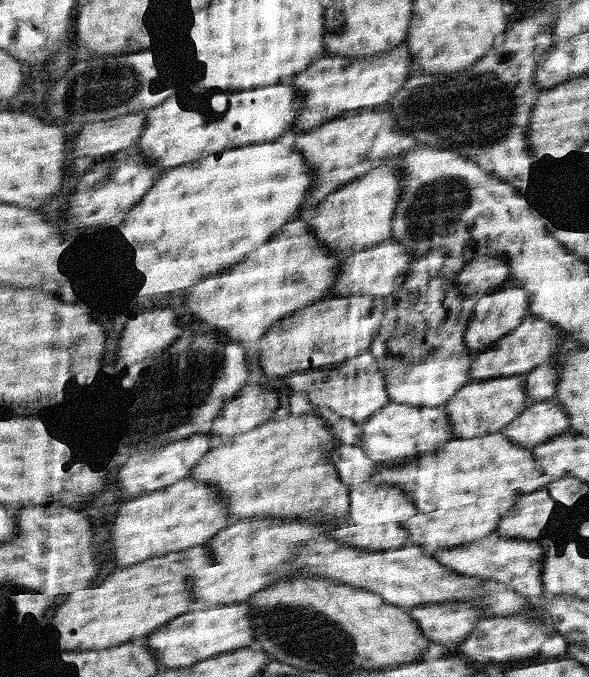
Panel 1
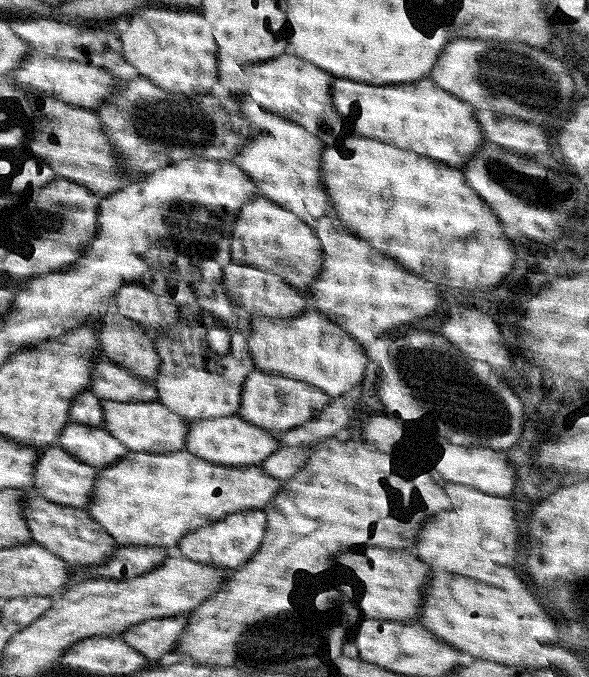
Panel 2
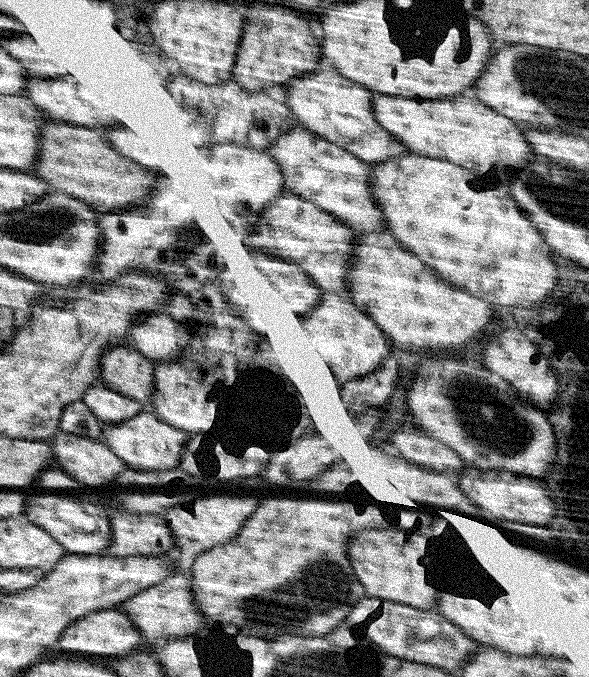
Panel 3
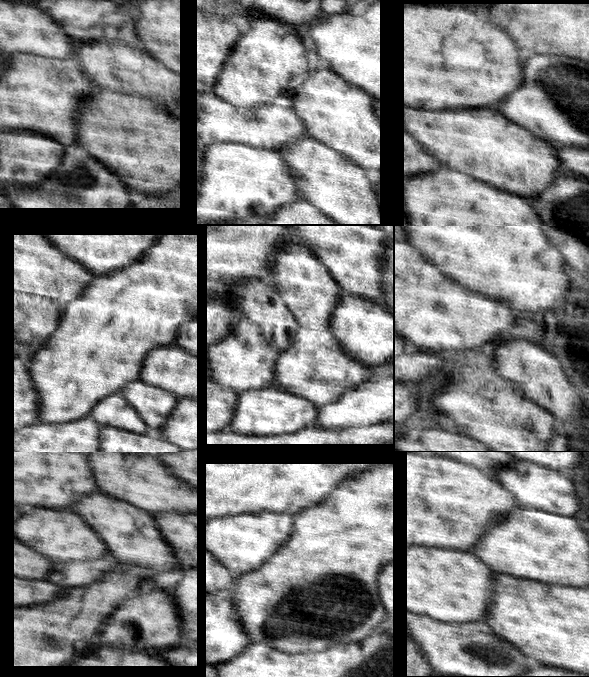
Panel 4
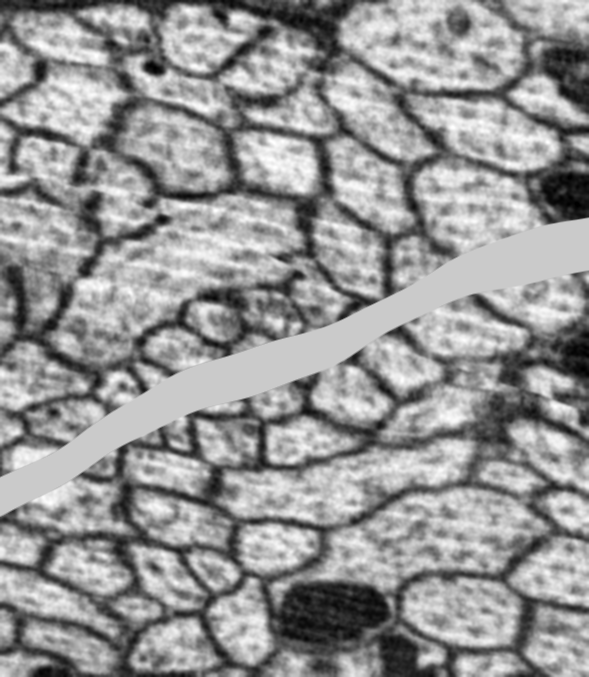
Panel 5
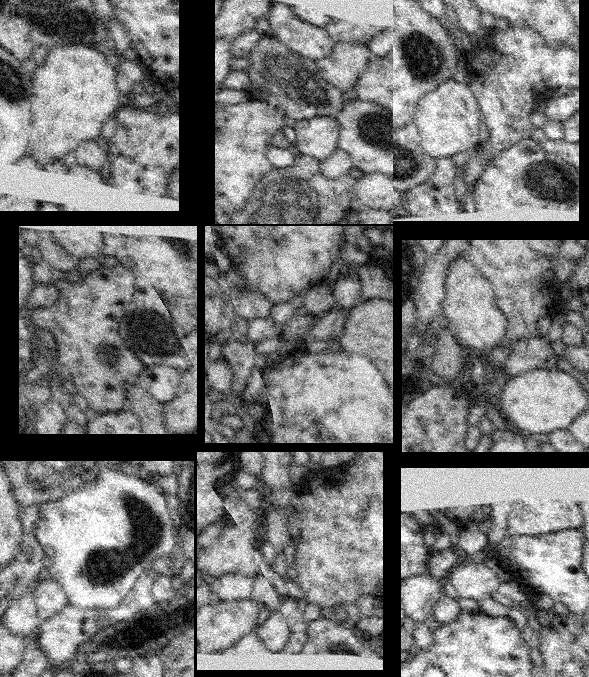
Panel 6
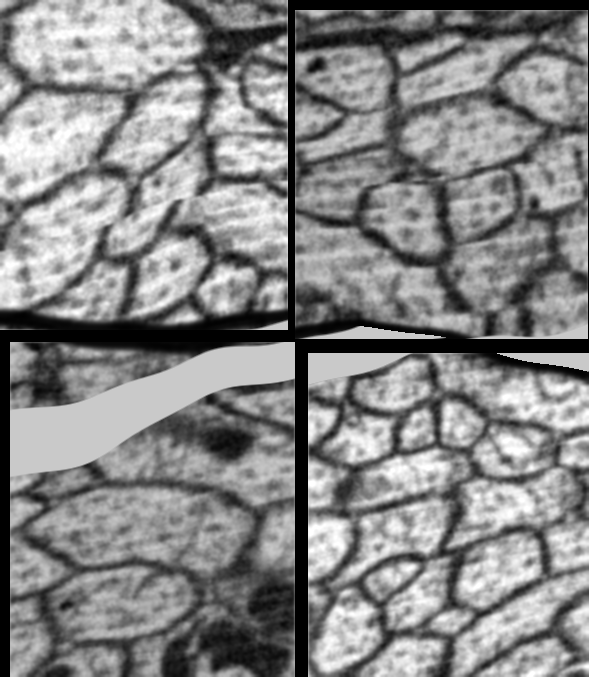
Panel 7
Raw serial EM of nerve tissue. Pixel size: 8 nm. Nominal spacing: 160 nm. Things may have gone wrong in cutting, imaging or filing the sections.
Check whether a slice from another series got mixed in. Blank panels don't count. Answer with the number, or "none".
6

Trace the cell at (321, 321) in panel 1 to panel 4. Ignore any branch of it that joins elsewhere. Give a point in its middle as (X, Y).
(370, 334)

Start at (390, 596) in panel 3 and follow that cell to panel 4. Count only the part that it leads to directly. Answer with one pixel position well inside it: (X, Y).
(445, 585)

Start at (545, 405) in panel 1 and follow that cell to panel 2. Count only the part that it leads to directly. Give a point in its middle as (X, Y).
(95, 446)

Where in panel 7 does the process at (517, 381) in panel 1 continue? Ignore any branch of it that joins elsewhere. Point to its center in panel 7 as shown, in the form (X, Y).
(359, 436)

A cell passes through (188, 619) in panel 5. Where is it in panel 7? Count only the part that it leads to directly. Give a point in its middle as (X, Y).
(405, 660)

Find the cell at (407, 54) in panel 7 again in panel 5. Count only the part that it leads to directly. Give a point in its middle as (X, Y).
(133, 30)

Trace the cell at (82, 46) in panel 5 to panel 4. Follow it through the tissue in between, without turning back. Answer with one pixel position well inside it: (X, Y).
(17, 27)

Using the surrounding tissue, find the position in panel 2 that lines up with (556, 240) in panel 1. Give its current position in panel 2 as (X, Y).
(54, 256)

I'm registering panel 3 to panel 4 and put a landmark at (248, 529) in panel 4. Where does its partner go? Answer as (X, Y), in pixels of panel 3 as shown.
(228, 505)

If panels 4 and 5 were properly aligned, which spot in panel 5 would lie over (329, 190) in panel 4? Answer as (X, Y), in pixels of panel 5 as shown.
(327, 177)

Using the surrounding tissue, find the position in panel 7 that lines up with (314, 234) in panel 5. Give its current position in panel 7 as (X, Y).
(232, 222)

